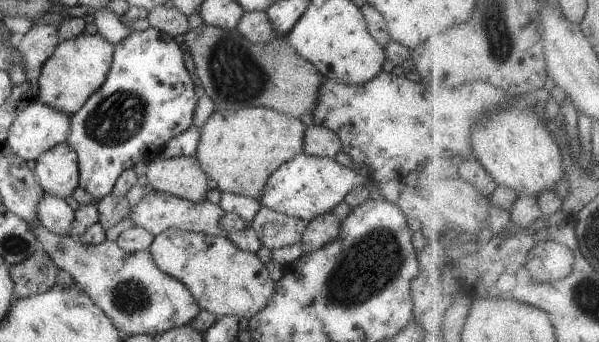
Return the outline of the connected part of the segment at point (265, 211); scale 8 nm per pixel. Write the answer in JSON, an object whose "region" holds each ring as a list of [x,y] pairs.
{"region":[[[262,206],[249,225],[270,250],[293,246],[301,242],[307,222]]]}

